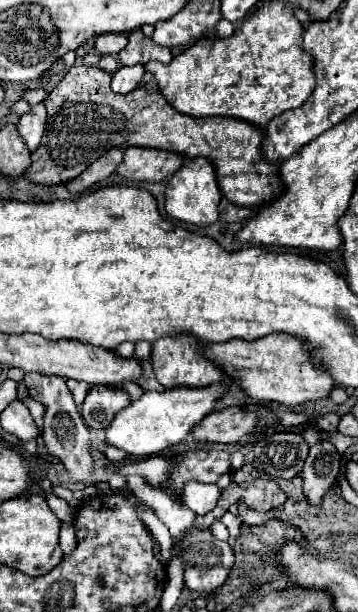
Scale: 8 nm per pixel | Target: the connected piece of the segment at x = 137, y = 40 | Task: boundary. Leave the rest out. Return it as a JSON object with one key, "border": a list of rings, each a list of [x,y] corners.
{"border":[[[133,30],[129,34],[129,44],[119,52],[119,60],[125,66],[147,64],[149,60],[157,60],[157,62],[169,64],[173,60],[173,54],[171,54],[169,48],[153,44],[153,40],[147,38],[141,30]]]}

